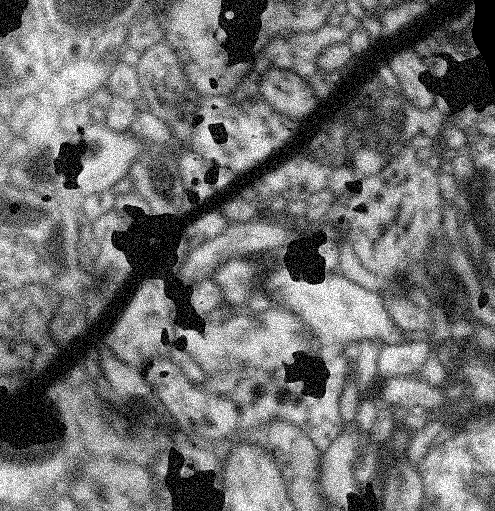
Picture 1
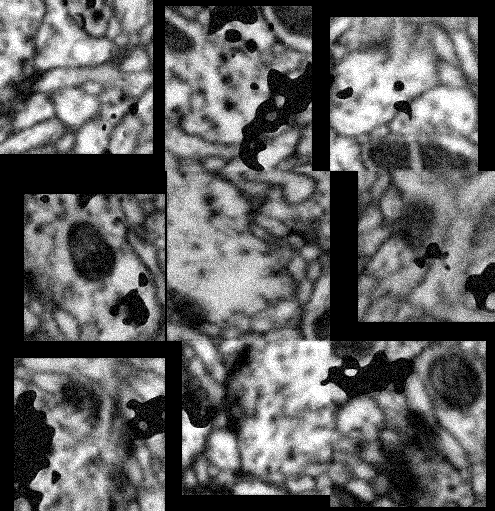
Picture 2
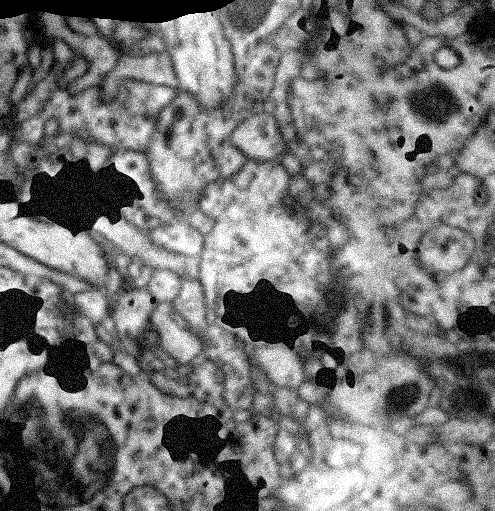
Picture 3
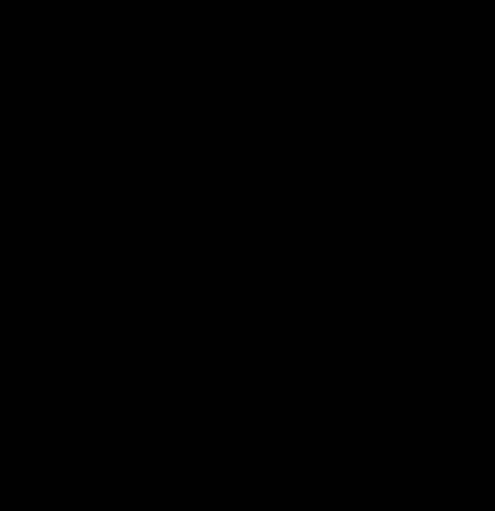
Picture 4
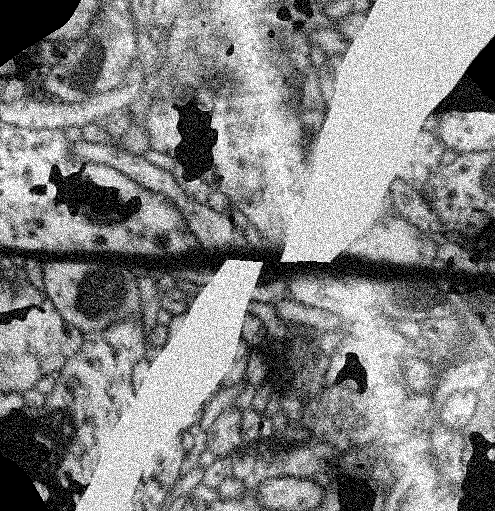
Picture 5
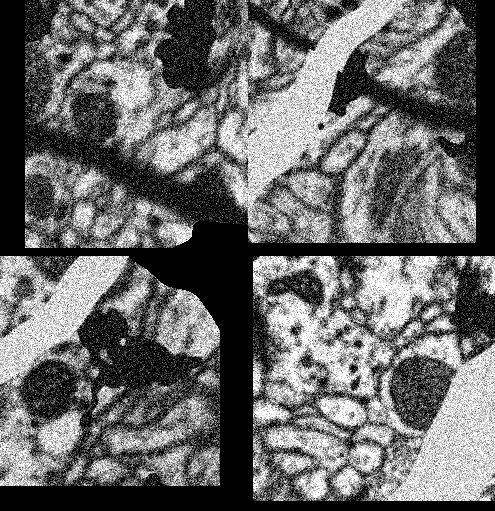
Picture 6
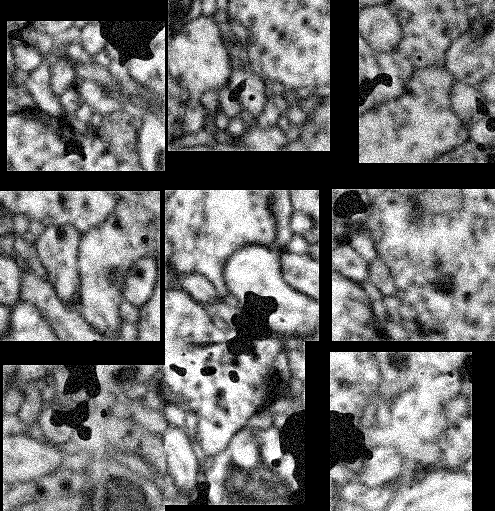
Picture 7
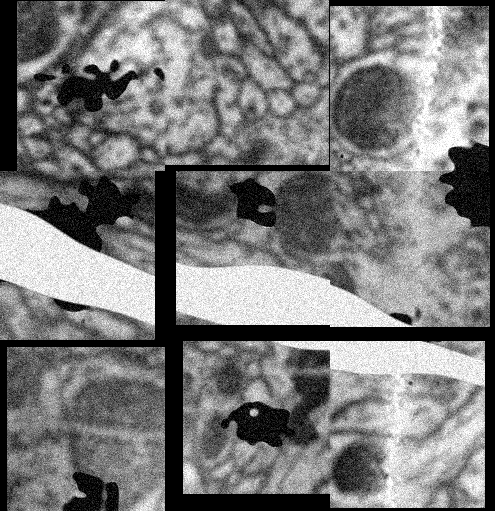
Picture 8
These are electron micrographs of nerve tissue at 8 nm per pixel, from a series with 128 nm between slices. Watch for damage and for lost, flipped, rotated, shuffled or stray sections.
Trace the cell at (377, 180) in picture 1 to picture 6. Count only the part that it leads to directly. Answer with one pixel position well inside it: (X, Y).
(291, 289)

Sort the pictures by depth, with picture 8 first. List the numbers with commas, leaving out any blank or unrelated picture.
8, 6, 2, 5, 7, 3, 1

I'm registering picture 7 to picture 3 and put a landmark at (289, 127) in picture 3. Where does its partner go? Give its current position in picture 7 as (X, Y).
(388, 271)

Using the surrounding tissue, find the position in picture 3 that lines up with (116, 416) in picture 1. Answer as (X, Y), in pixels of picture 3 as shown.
(345, 119)

